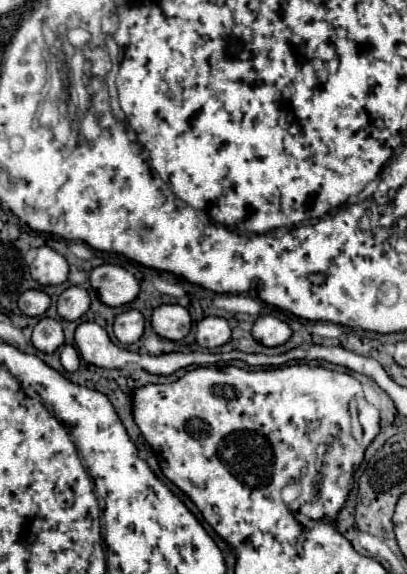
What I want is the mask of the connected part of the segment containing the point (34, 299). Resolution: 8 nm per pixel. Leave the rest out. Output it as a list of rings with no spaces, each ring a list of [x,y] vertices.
[[[26,290],[18,298],[18,308],[26,316],[42,316],[50,306],[50,296],[42,290]]]

